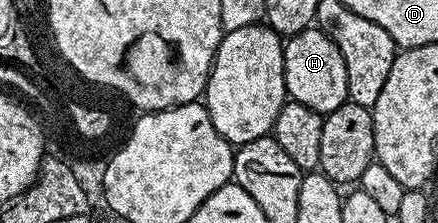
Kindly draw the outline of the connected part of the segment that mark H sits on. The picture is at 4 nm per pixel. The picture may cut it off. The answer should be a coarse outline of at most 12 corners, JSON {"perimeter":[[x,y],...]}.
{"perimeter":[[316,26],[288,37],[288,99],[322,114],[347,103],[339,46]]}

